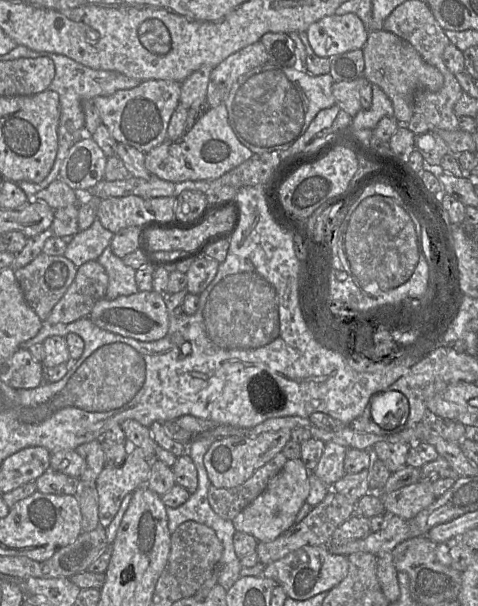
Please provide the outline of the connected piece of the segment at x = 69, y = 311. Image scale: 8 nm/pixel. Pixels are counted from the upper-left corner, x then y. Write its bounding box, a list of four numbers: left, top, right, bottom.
[45,260,108,324]

